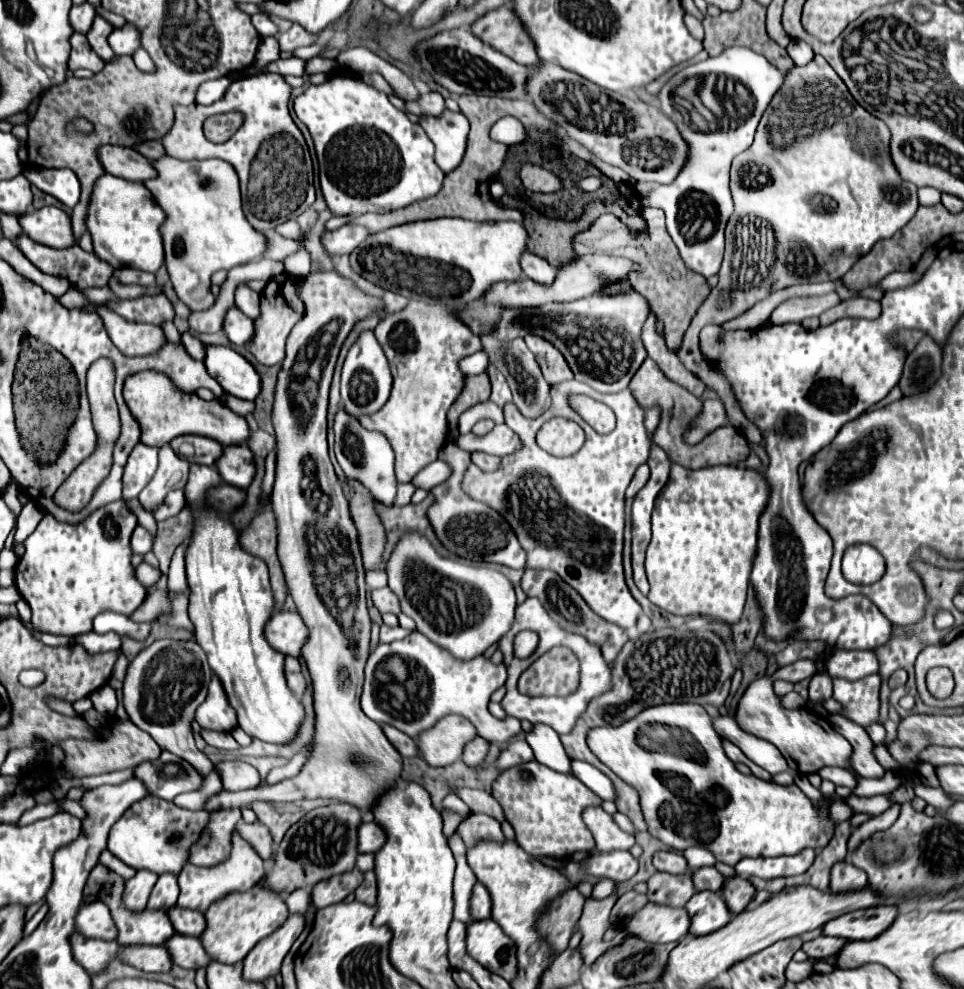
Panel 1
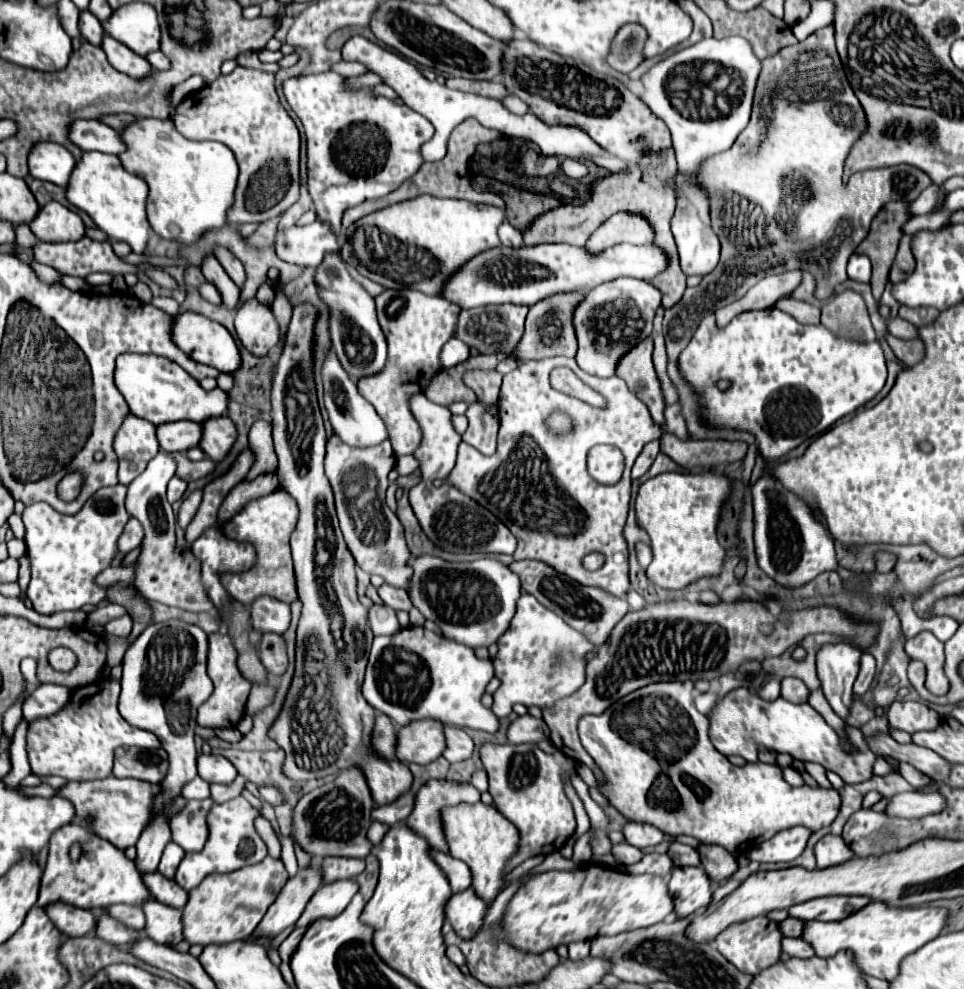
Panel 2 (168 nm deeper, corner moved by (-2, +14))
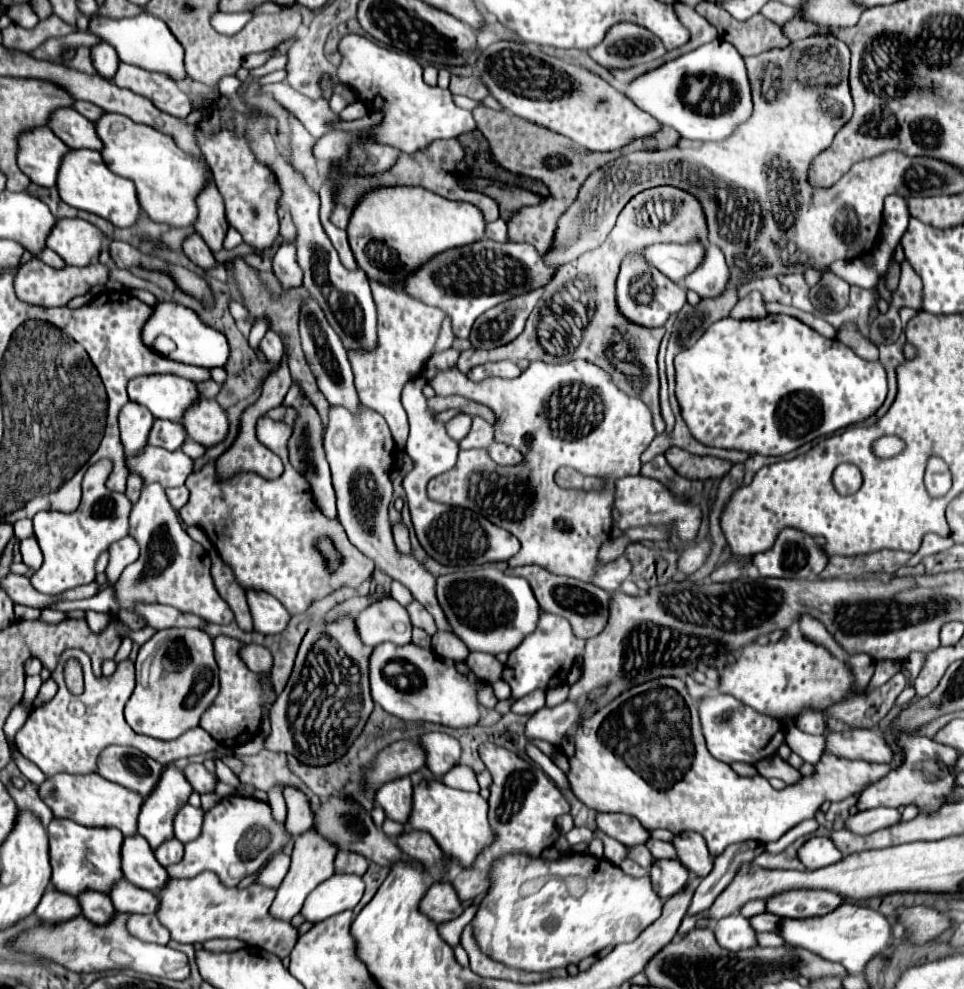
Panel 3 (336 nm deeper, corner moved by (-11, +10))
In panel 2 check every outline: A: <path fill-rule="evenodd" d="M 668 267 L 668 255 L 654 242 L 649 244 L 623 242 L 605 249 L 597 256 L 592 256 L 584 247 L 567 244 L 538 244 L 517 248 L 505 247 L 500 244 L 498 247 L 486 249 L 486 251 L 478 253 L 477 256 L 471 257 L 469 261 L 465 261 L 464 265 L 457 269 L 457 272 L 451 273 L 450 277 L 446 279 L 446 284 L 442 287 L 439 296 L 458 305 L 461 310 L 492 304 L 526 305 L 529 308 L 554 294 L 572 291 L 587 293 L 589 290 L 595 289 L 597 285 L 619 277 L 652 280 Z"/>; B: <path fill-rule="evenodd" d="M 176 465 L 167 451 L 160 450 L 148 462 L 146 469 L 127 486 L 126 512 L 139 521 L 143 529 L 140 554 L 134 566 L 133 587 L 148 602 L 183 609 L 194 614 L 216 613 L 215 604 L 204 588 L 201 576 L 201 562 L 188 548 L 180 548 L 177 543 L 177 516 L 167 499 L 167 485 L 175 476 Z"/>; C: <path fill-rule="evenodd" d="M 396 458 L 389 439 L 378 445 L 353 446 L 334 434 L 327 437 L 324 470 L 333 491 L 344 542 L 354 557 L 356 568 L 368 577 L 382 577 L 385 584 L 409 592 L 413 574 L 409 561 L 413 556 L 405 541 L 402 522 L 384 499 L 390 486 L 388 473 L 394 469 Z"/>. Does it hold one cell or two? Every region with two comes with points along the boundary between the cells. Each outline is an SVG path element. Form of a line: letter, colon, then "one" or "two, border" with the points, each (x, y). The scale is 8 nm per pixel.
A: one
B: one
C: one

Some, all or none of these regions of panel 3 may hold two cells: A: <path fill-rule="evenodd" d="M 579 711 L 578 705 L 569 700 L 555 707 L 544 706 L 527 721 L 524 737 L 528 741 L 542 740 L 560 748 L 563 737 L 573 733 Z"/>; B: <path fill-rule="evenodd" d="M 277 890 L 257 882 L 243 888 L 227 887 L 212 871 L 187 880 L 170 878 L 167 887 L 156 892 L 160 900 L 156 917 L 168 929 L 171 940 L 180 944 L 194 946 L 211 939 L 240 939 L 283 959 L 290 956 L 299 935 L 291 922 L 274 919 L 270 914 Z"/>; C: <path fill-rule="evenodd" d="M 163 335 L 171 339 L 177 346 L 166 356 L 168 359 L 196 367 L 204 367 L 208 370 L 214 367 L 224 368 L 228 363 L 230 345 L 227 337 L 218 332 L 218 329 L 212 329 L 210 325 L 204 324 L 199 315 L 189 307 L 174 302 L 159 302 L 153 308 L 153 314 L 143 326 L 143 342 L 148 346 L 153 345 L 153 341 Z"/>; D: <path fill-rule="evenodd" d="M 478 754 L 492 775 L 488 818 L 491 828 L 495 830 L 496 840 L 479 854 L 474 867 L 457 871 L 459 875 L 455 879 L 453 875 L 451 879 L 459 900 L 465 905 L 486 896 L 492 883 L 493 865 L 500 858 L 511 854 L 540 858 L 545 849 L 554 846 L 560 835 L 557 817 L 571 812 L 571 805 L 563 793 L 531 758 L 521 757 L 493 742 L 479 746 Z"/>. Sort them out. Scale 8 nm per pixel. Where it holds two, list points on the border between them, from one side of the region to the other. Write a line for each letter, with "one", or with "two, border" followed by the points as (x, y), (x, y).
A: one
B: one
C: one
D: one

